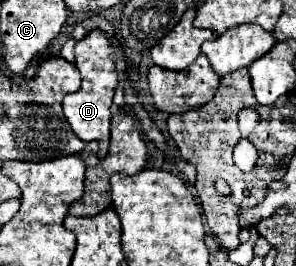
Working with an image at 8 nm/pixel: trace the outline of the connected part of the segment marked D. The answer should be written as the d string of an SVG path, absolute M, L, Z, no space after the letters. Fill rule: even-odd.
M91 30L83 40L75 46L75 66L81 72L81 88L73 94L67 94L63 98L63 112L67 122L71 124L73 132L83 140L91 142L97 140L99 146L99 158L107 156L109 148L109 124L111 124L111 104L113 94L117 90L117 72L115 64L109 54L109 40L103 30Z

